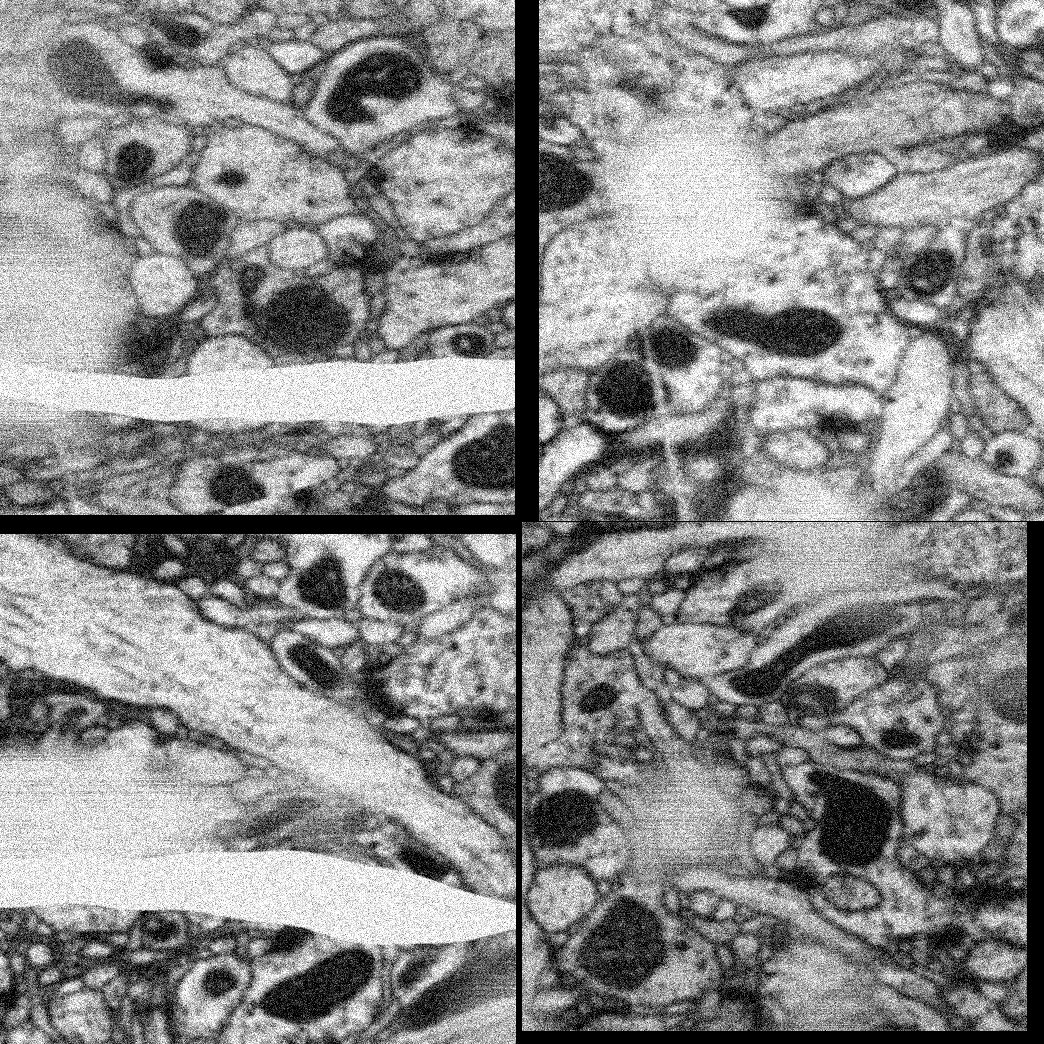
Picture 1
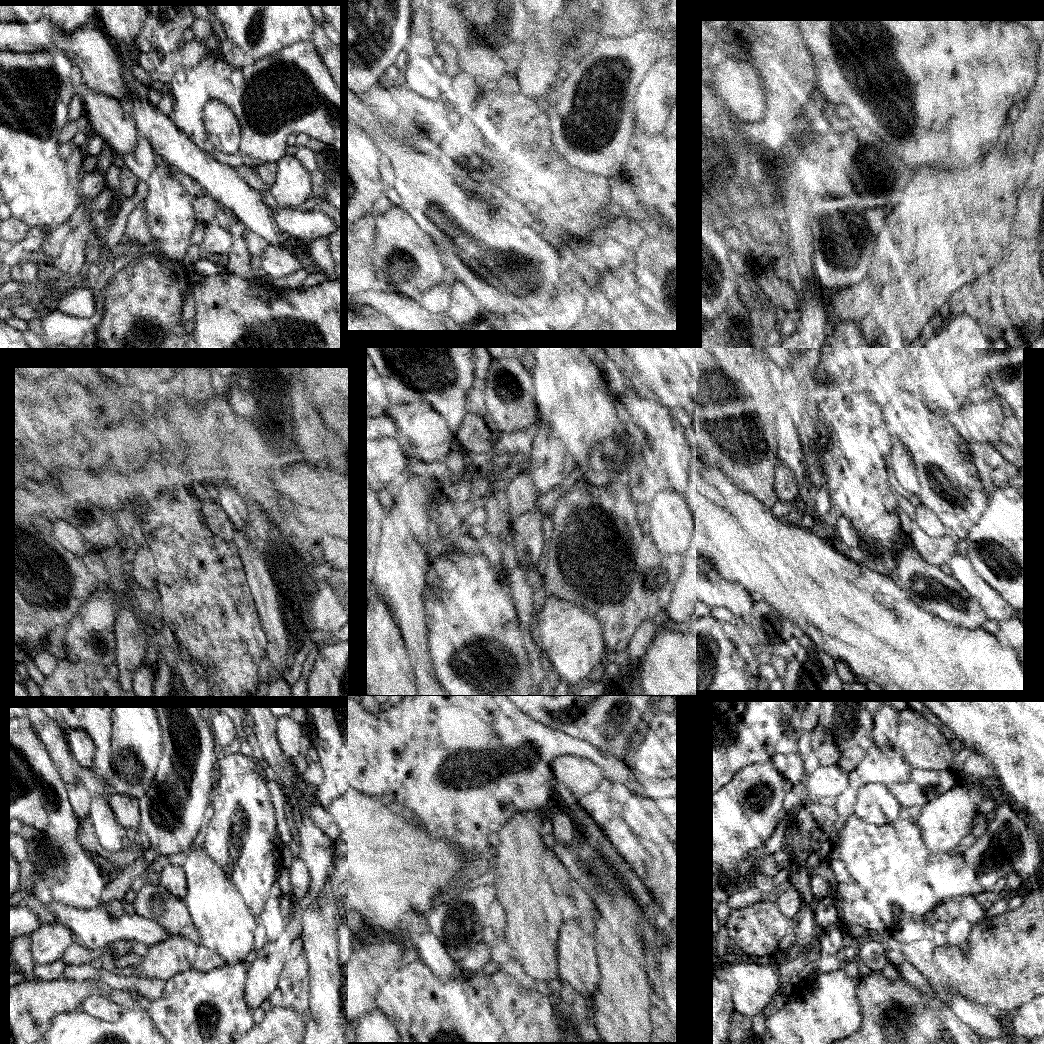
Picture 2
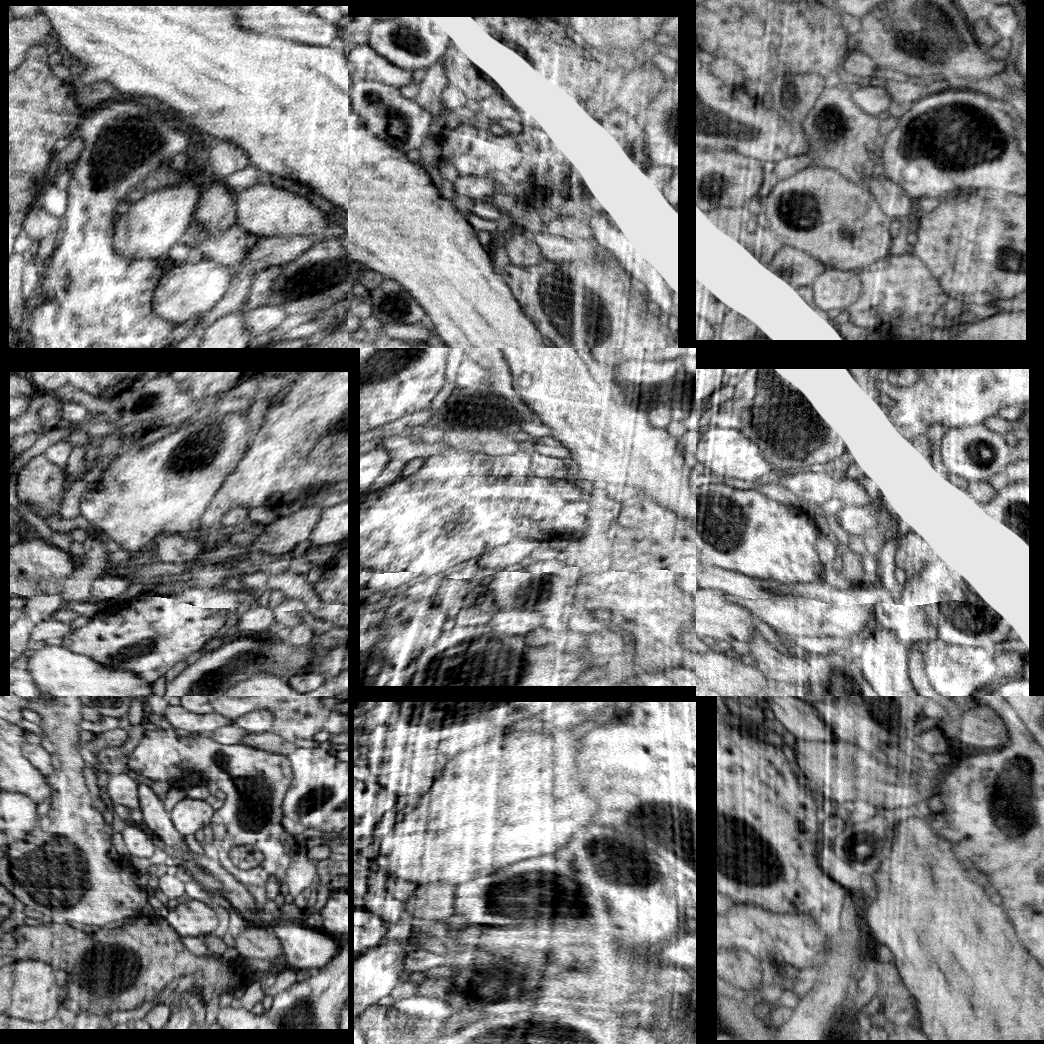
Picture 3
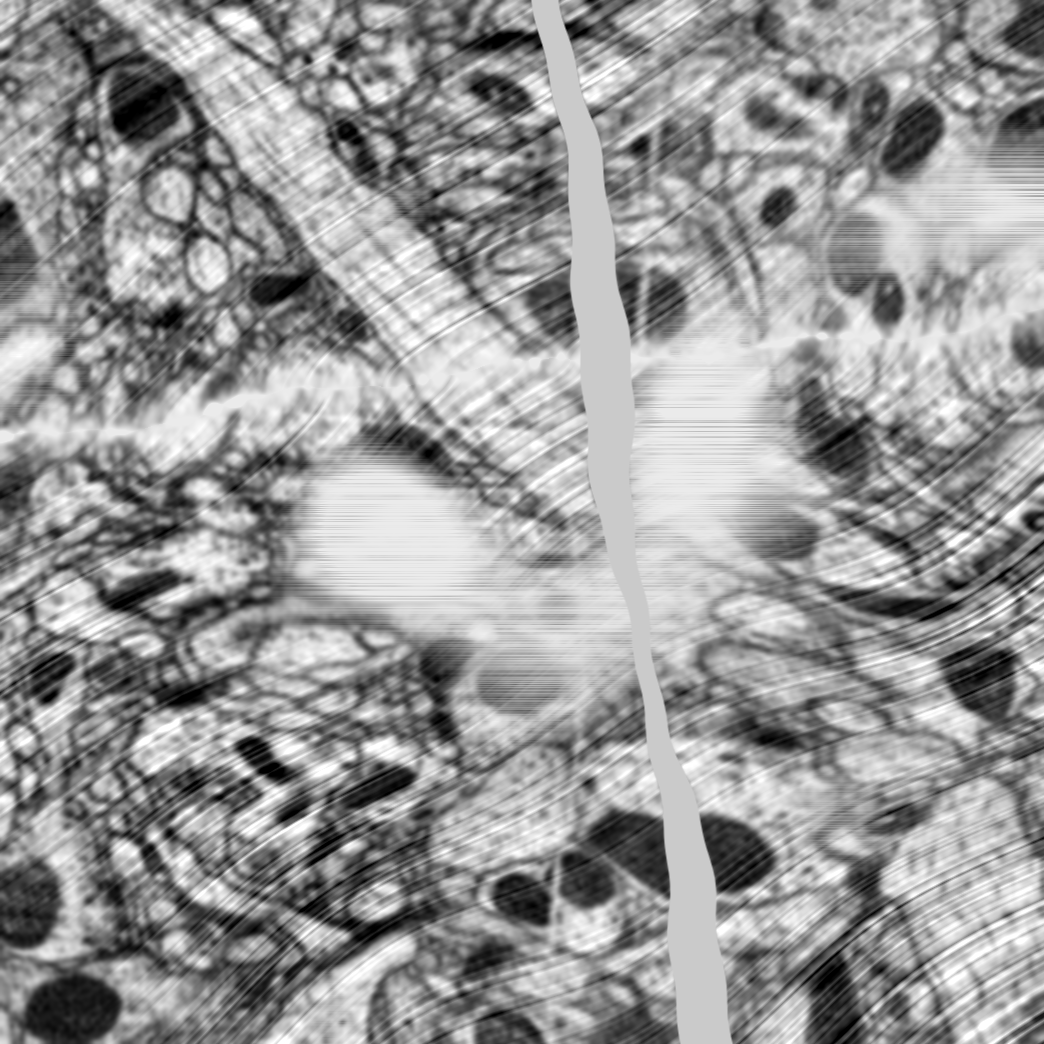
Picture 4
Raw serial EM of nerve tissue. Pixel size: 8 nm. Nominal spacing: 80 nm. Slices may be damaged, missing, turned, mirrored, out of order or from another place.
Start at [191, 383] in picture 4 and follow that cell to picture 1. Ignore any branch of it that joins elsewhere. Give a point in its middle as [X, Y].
[199, 1003]

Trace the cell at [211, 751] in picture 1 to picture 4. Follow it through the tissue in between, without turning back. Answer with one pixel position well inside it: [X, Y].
[245, 217]

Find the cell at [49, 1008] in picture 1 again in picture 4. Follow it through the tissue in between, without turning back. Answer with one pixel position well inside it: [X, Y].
[116, 404]

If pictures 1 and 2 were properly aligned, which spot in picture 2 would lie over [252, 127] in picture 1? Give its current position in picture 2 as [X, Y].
[373, 148]

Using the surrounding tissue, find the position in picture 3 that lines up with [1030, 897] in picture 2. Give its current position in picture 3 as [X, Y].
[65, 128]

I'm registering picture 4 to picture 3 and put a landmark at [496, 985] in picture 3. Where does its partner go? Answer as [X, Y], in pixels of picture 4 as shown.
[489, 972]

